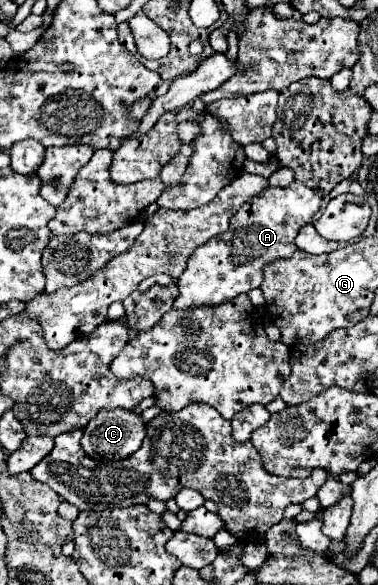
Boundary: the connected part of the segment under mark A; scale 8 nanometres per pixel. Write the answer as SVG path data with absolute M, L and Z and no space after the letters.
M294 182L288 188L266 188L250 202L242 204L230 220L230 228L206 244L198 246L190 256L186 270L178 280L178 298L174 310L190 310L196 306L220 306L230 302L242 292L258 288L262 284L262 266L268 262L290 258L298 248L294 238L302 226L312 222L322 198L302 182Z

